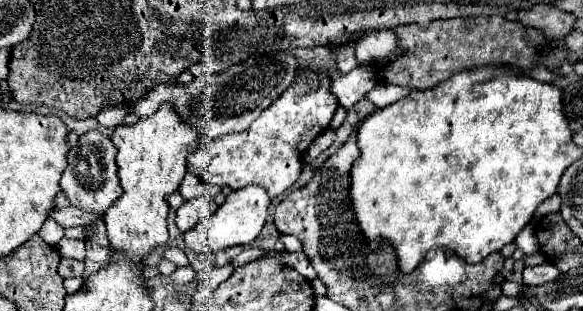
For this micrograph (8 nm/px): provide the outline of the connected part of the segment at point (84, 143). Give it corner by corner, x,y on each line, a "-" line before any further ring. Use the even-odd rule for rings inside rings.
92,130
78,138
78,144
68,152
68,168
60,180
62,192
70,198
72,206
104,214
120,196
120,180
116,176
116,146
110,136

